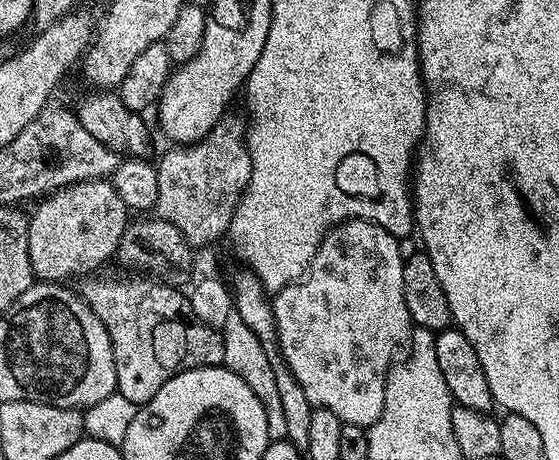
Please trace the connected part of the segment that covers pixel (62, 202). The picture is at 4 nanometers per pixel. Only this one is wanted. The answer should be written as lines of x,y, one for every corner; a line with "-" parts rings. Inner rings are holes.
110,180
78,181
63,189
48,193
38,202
35,210
30,210
27,218
29,235
29,263
36,278
43,283
67,283
70,277
86,278
94,274
98,265
106,263
119,252
119,244
129,224
129,211
121,203
121,195
111,186

